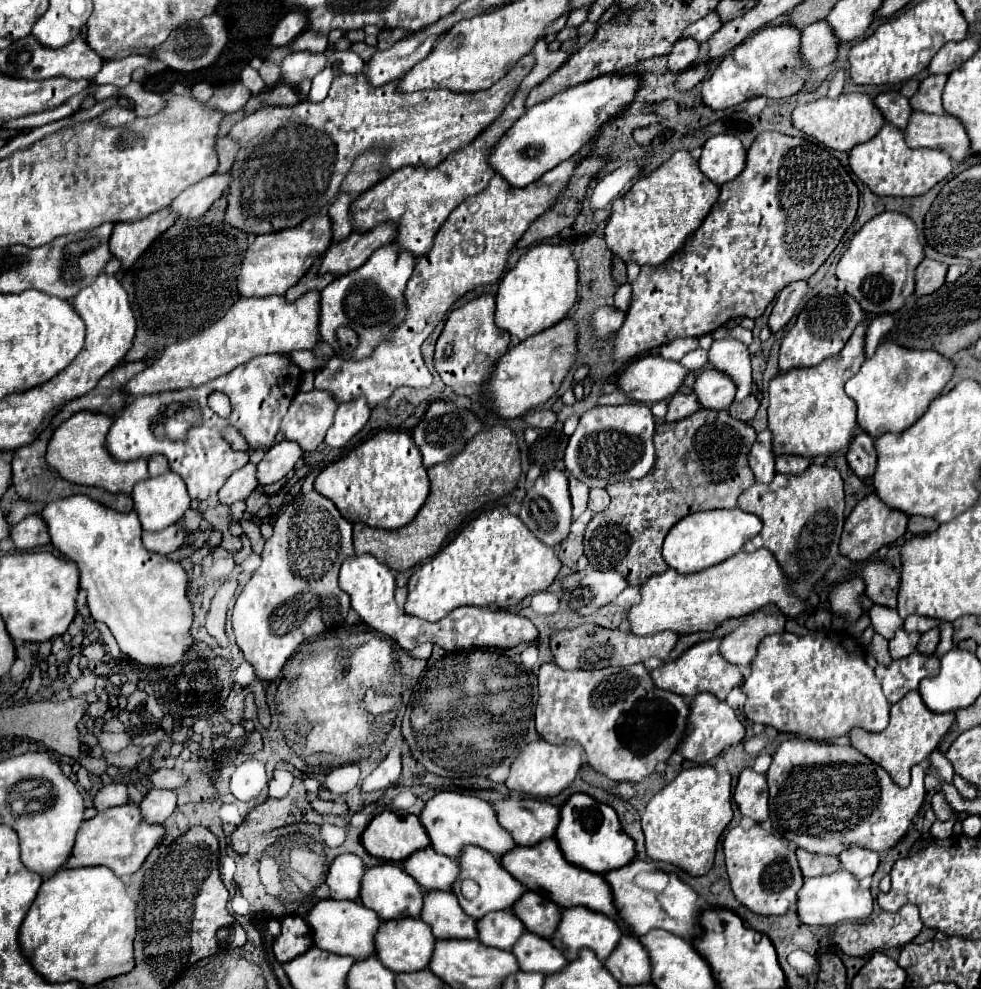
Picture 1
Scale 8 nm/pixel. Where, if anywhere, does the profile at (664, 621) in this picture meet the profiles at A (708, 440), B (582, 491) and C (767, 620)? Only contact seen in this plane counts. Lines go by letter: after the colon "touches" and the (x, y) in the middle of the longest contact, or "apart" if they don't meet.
A: touches (652, 575)
B: apart
C: touches (769, 605)

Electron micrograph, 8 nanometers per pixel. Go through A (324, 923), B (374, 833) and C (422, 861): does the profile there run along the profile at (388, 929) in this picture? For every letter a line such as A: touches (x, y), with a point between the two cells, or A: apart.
A: touches (375, 937)
B: apart
C: apart

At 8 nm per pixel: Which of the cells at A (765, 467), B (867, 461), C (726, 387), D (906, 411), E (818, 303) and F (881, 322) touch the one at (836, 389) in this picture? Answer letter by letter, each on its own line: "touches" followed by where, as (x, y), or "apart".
A: touches (770, 442)
B: touches (850, 441)
C: apart
D: touches (851, 397)
E: touches (827, 357)
F: touches (865, 338)

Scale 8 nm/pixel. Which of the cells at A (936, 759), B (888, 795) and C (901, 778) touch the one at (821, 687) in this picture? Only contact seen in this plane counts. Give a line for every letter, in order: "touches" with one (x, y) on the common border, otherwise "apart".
A: apart
B: touches (812, 739)
C: touches (873, 731)

